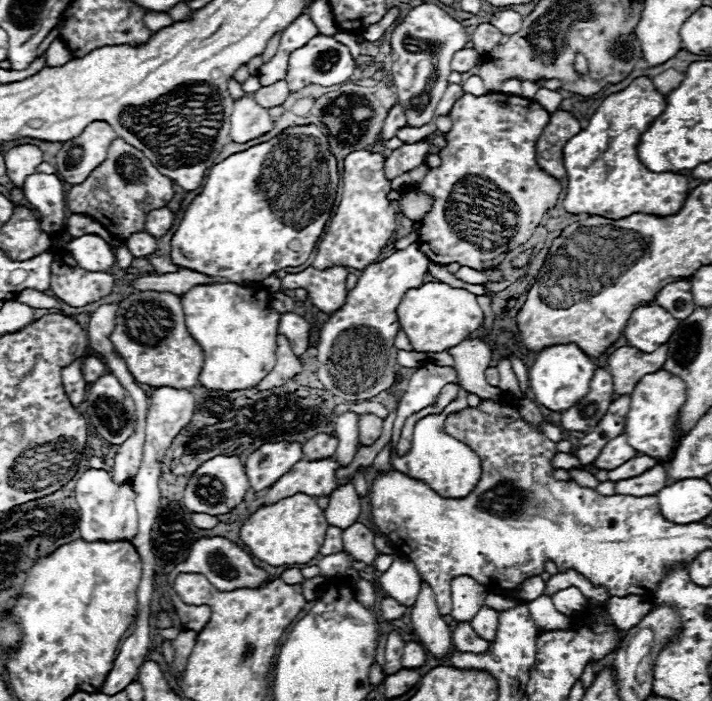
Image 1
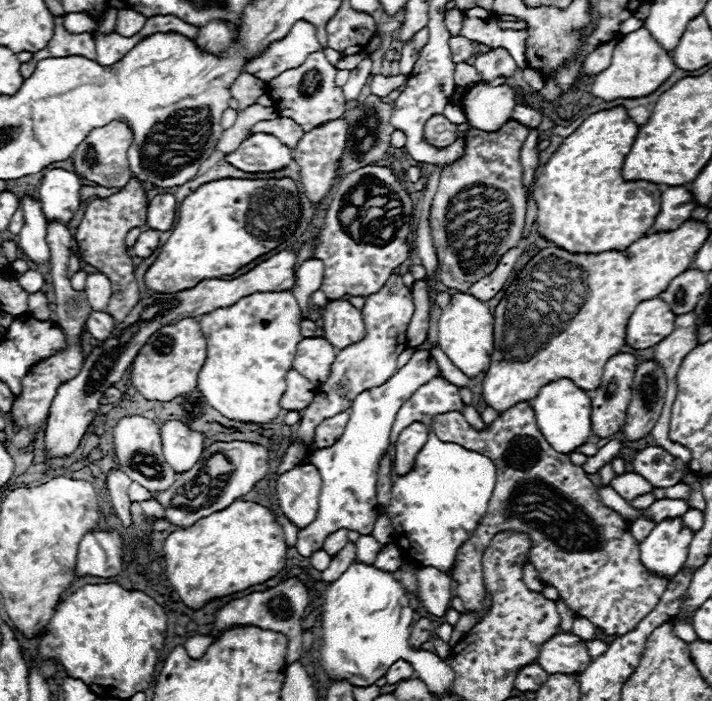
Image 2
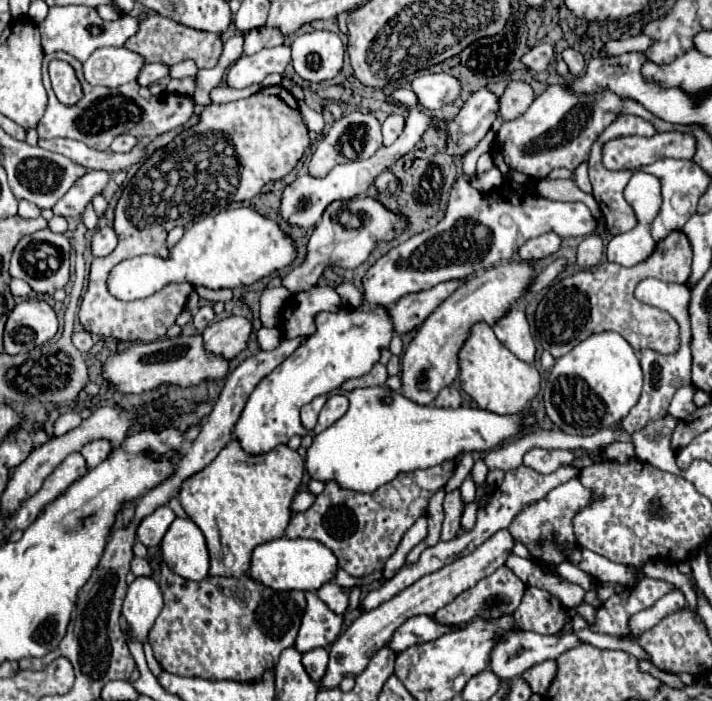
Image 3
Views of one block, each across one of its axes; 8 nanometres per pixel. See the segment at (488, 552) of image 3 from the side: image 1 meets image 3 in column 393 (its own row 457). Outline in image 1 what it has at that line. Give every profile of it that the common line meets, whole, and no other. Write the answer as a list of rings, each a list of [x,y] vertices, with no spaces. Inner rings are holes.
[[[620,434],[614,440],[610,440],[604,450],[600,452],[600,456],[596,458],[594,466],[600,470],[610,470],[610,468],[618,468],[622,466],[626,460],[632,460],[634,456],[638,456],[638,452],[628,444],[626,436]]]

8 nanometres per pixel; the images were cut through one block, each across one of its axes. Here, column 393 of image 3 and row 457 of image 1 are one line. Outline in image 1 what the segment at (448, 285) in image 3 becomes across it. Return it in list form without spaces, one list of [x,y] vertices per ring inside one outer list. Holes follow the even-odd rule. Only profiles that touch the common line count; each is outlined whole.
[[[320,432],[318,436],[312,436],[308,442],[302,444],[302,454],[306,460],[318,460],[318,458],[334,456],[336,448],[338,448],[338,438]]]

